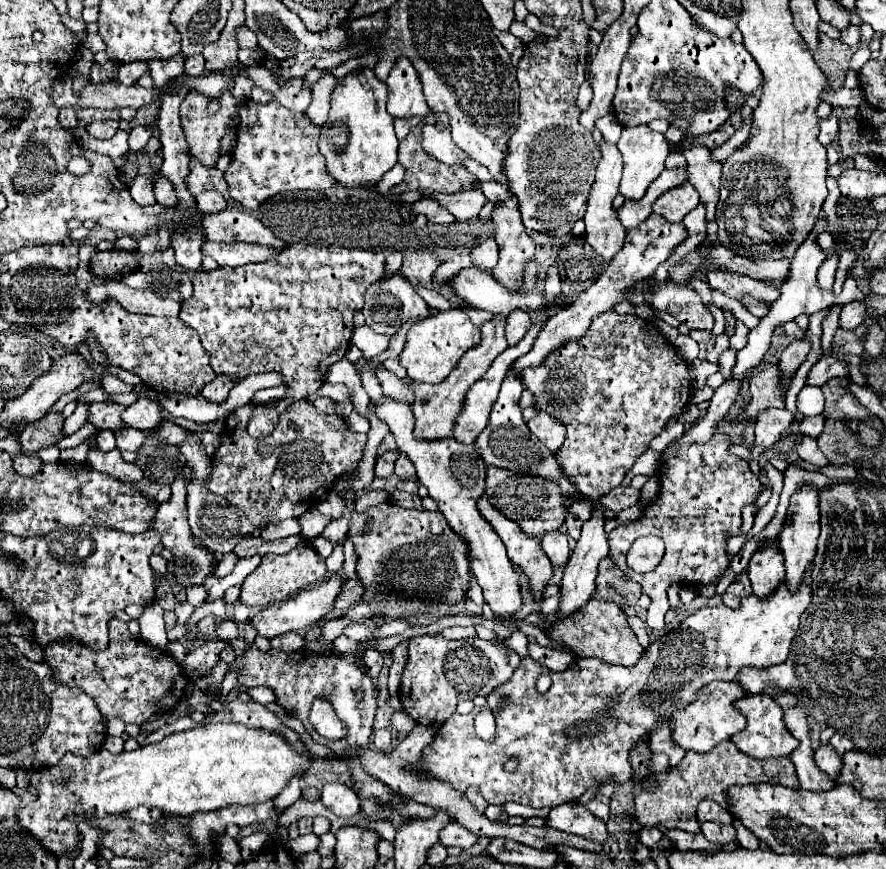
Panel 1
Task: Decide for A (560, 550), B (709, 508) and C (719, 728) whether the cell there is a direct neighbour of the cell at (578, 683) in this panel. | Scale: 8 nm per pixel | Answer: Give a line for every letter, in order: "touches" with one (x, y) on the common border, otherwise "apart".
A: apart
B: touches (659, 635)
C: touches (697, 693)

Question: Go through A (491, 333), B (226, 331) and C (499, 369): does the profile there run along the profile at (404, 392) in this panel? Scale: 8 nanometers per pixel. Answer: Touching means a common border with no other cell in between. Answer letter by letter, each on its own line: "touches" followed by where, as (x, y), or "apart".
A: touches (412, 390)
B: apart
C: apart

